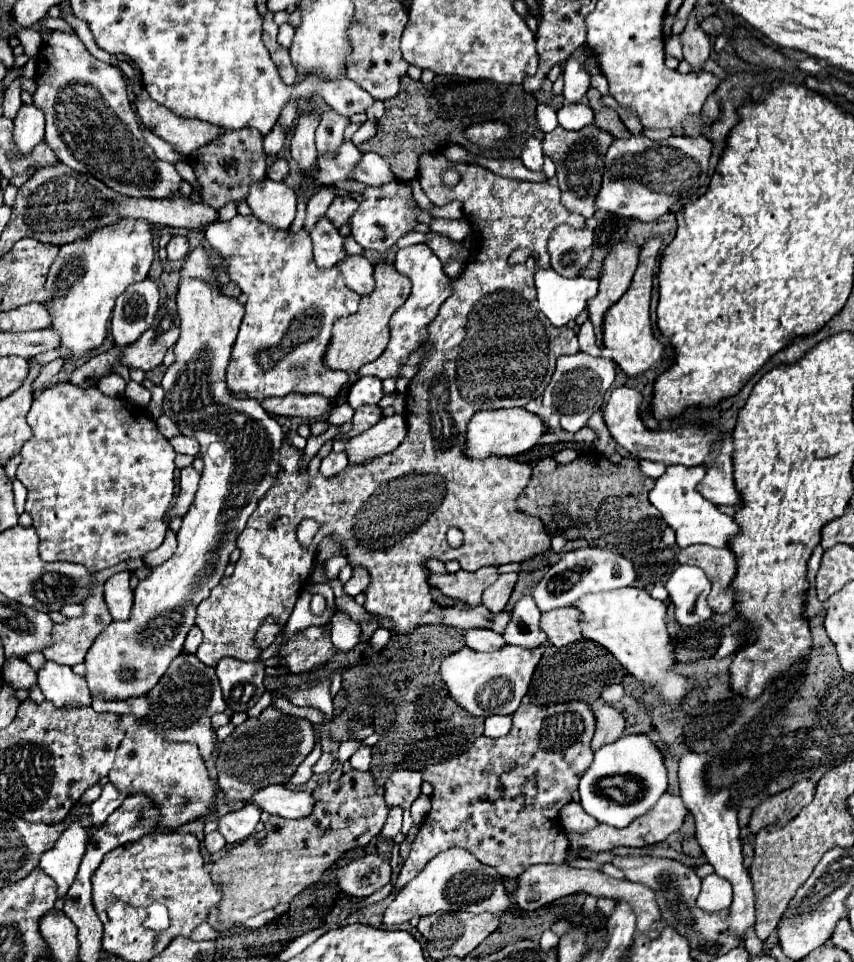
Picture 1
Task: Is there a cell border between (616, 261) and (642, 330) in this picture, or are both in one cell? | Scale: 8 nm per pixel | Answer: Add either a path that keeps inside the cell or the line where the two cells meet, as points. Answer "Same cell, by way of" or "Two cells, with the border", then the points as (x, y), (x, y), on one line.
Two cells, with the border (604, 351), (604, 318), (608, 310), (624, 296), (626, 290), (630, 287), (639, 262), (641, 247)

